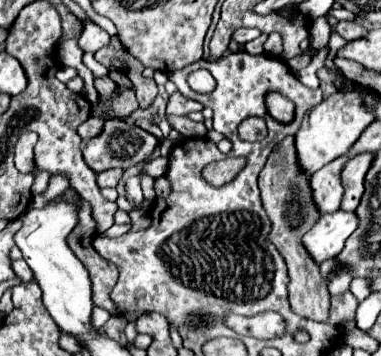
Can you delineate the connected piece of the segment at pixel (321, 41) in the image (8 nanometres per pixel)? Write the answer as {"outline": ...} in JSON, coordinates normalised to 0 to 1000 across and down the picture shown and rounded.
{"outline":[[[856,48],[824,53],[819,81],[814,81],[814,121],[819,121],[819,132],[824,132],[824,138],[861,132],[866,98],[871,98],[871,76],[866,76],[861,53],[856,53]]]}

